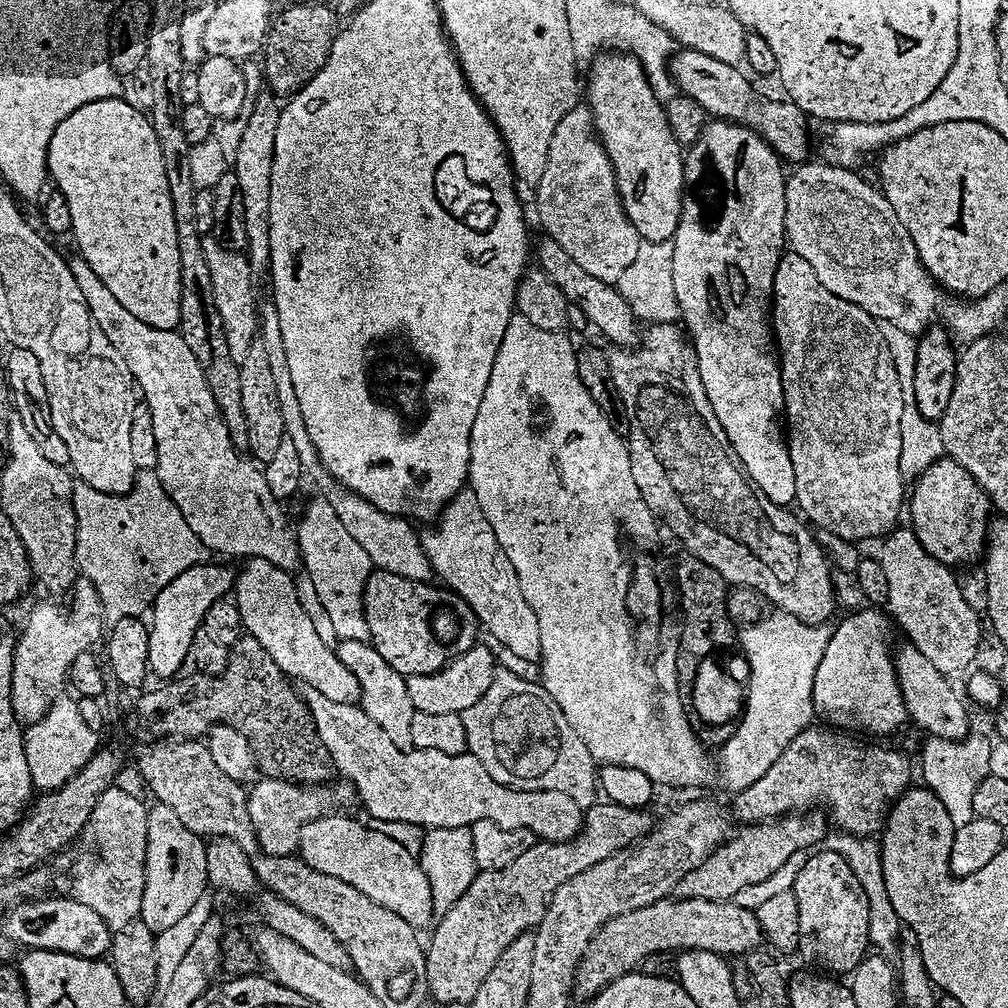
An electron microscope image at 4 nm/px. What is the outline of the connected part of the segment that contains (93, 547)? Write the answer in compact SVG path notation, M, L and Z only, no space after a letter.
M144 470L135 477L134 483L127 492L117 494L115 492L99 492L96 488L90 487L89 484L80 482L77 483L77 488L70 492L70 503L72 512L76 515L76 551L74 553L74 564L78 569L79 575L85 576L97 588L103 603L109 609L112 608L116 614L128 614L133 611L132 604L136 608L151 605L156 593L161 592L168 583L175 578L178 574L182 574L184 568L193 568L196 564L201 563L202 545L199 538L190 530L190 526L186 526L183 514L180 513L174 506L174 502L167 494L164 493L164 487L160 485L160 480L157 478L155 471Z

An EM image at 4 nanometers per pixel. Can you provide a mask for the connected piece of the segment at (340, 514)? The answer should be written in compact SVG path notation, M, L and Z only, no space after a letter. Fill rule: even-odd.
M264 298L258 304L258 339L264 344L266 358L270 358L270 370L274 377L274 386L278 393L278 407L282 409L282 422L284 435L294 442L298 450L298 462L302 462L305 477L320 487L323 503L331 508L336 520L346 526L350 538L366 550L373 569L390 574L398 574L402 578L422 580L433 579L432 564L424 553L423 547L418 543L418 536L412 533L413 525L407 519L392 516L389 512L378 510L369 500L349 491L343 484L333 480L332 475L325 470L320 455L316 452L314 442L306 430L306 422L302 418L302 406L298 406L298 394L294 394L294 381L290 379L290 366L286 366L286 356L280 356L280 342L282 340L282 326L278 326L278 310L276 303L270 298ZM409 524L409 525L408 525Z

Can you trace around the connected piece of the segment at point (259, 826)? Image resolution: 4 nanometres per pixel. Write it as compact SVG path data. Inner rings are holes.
M257 779L253 788L247 789L248 814L256 834L259 851L266 856L290 856L297 851L300 831L319 816L329 815L332 792L328 786L291 784L289 780Z

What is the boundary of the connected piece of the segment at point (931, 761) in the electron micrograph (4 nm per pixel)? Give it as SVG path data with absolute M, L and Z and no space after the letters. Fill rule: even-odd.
M969 734L962 740L937 740L927 741L924 753L918 760L918 772L924 775L923 783L928 791L933 792L944 804L944 809L952 817L953 825L964 824L972 816L972 799L980 781L988 777L990 766L990 750L992 744L984 736Z

